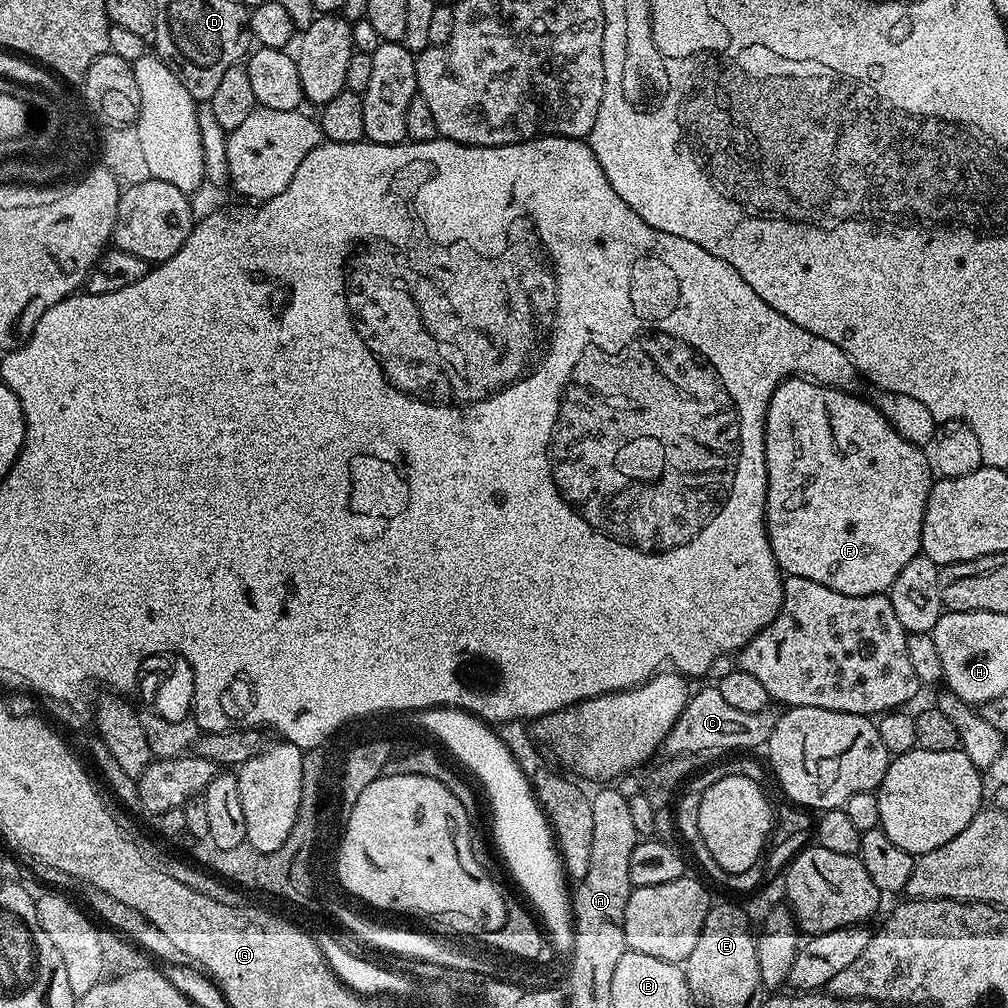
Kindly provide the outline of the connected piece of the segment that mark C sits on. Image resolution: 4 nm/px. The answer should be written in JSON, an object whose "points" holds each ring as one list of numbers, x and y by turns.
{"points":[[719,687,704,688,701,692,691,693,688,705,682,710,678,722,670,730,670,734,664,739,663,747,668,756,691,756,699,757,699,752,712,752,715,748,756,748,767,745,770,734,774,730,778,719,777,713,771,707,763,708,761,712,745,714,743,710,734,710,734,706,729,706,726,698,722,698]]}

